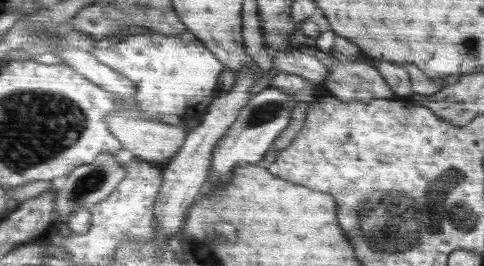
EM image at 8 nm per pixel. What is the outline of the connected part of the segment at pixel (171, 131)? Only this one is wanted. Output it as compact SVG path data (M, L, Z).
M110 112L108 126L124 149L146 162L170 161L183 147L187 134L182 127L156 120L134 118Z

